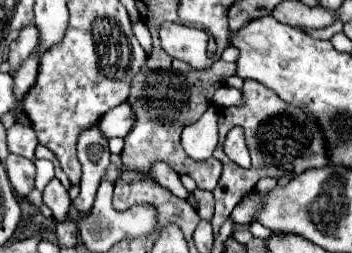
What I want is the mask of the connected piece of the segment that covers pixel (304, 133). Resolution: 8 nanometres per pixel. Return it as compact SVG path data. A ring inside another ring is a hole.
M251 78L245 80L243 94L245 94L247 102L241 110L223 108L219 112L219 144L213 152L213 158L223 162L223 174L221 174L217 188L213 190L213 194L215 194L215 214L211 218L213 236L219 234L223 222L229 218L231 210L241 200L241 196L245 192L249 192L261 178L267 178L267 176L269 178L281 178L281 176L295 178L301 172L305 172L307 168L317 168L317 166L329 164L329 148L327 148L325 134L323 134L321 126L317 124L317 120L305 108L293 106L293 104L281 100L273 90L265 88L261 82L251 80ZM237 124L243 126L247 148L251 152L249 170L231 164L231 160L223 152L225 134Z

